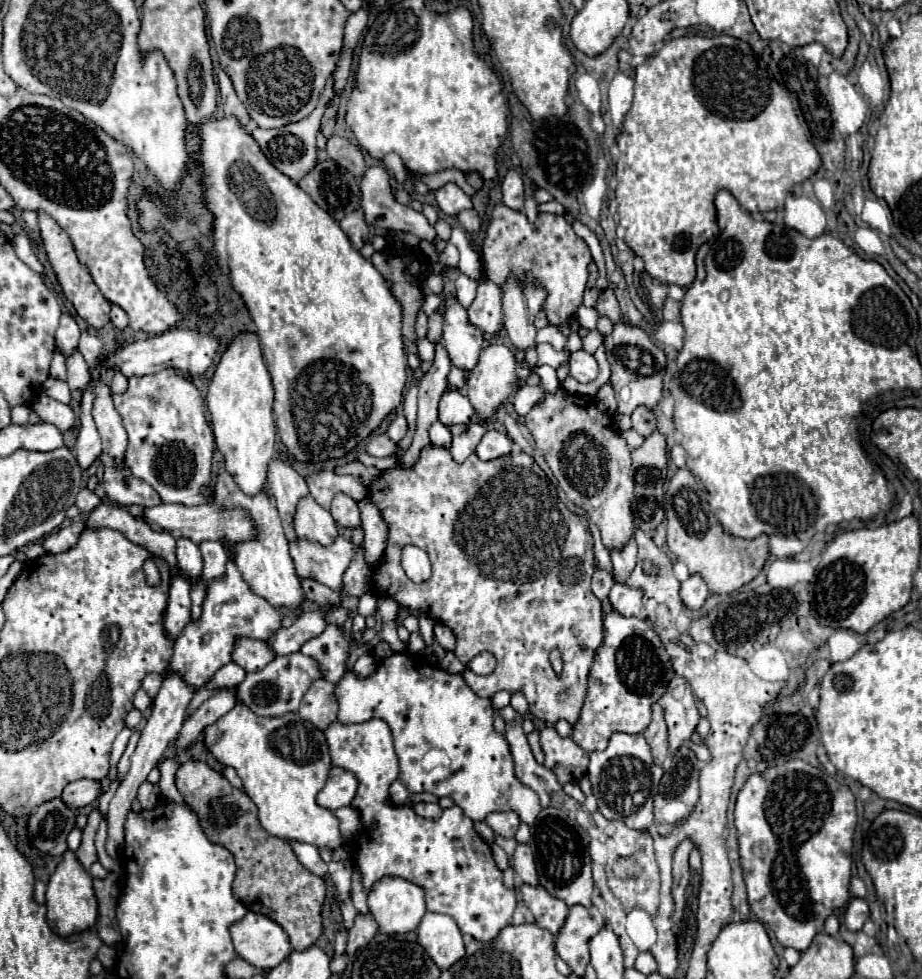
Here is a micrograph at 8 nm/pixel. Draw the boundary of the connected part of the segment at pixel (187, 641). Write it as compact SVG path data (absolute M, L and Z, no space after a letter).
M227 561L225 575L227 577L209 583L201 619L191 621L175 641L175 653L169 663L169 671L177 671L191 687L201 687L205 681L213 677L213 673L219 667L231 663L231 651L237 637L251 637L265 641L281 625L281 613L271 605L267 605L263 597L247 589L247 583L243 581L233 561Z

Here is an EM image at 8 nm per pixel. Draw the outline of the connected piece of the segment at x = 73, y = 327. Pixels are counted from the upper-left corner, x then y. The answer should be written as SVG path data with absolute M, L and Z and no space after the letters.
M67 313L61 315L61 323L59 323L59 329L57 329L57 335L55 335L55 341L57 341L57 349L63 351L65 355L71 353L73 349L77 349L77 341L79 341L79 327L75 323L75 319Z

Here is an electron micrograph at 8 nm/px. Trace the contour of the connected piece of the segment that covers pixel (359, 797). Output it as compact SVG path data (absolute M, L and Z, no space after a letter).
M371 719L359 725L331 723L325 731L331 763L355 773L359 781L351 807L361 811L361 833L347 847L351 851L351 869L361 873L365 891L383 877L403 877L415 881L425 891L427 911L449 915L457 921L463 935L477 941L491 941L509 925L515 911L515 891L503 885L503 873L497 869L491 847L475 833L473 821L453 805L437 821L415 815L413 809L397 807L389 799L389 787L399 777L399 761L393 749L389 725L383 719Z

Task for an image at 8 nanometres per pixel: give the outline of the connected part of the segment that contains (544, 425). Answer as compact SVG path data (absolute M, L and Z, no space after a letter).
M559 389L555 395L545 395L543 403L525 415L525 425L567 499L587 511L591 523L599 527L603 545L609 551L623 549L635 529L629 507L629 499L633 497L633 471L631 449L617 433L613 419L599 411L597 405L585 405L581 397Z

